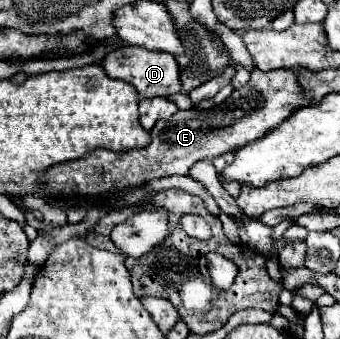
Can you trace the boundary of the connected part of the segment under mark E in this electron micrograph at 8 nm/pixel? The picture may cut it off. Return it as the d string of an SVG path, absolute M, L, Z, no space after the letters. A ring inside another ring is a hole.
M253 69L249 83L243 89L235 89L225 103L211 109L193 107L187 111L177 111L169 121L159 121L153 127L151 143L145 149L125 153L95 149L83 159L51 167L43 177L47 185L43 195L103 195L129 185L145 185L159 177L187 175L195 161L213 161L215 157L221 157L225 153L231 153L233 149L245 147L247 143L261 139L307 103L309 97L303 93L297 71Z

